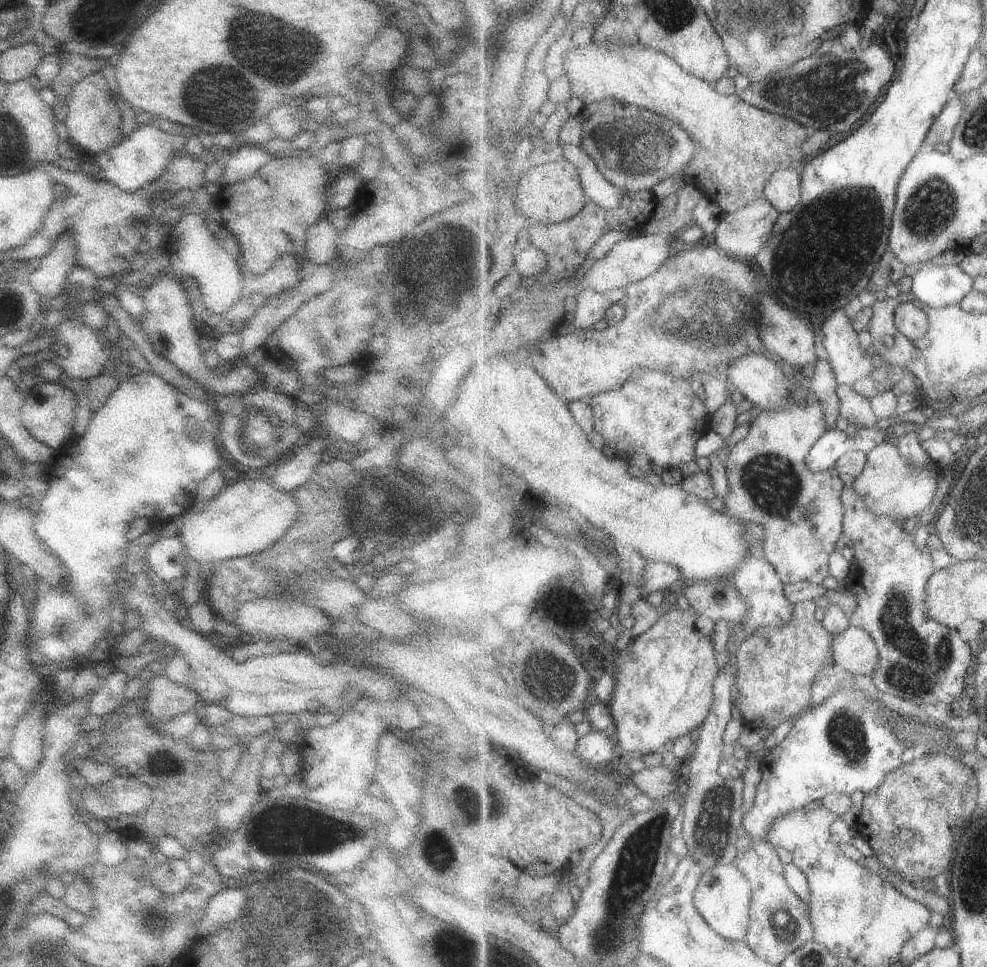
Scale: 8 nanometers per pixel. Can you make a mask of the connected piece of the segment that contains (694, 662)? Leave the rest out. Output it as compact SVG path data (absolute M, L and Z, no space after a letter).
M693 608L686 610L671 609L667 614L664 614L647 632L642 635L635 637L622 651L617 651L618 657L617 668L615 668L614 675L616 677L616 689L613 698L610 700L611 712L614 718L613 733L616 743L618 744L618 750L621 757L625 756L642 756L643 754L651 754L652 752L660 752L669 742L669 740L675 741L678 738L684 737L685 735L695 734L696 728L701 728L702 724L706 721L706 718L710 716L710 710L713 709L714 704L714 684L716 678L721 672L721 660L715 652L715 644L713 644L713 638L707 634L703 634L703 630L699 630L699 626L695 626L695 618L697 612Z

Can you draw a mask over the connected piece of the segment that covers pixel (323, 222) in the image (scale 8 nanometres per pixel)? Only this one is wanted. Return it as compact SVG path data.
M326 213L309 227L306 232L306 253L310 262L316 265L329 265L336 258L338 232L327 219Z

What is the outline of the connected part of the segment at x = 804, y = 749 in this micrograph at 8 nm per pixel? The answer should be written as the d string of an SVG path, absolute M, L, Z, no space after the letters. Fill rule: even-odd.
M839 689L824 699L817 699L816 705L811 706L808 711L805 711L801 714L801 716L799 716L799 718L796 719L787 736L775 748L767 751L759 763L764 777L761 784L758 786L758 791L755 795L753 806L744 814L745 835L751 840L765 840L770 833L771 826L775 824L776 819L782 817L783 815L789 814L791 811L803 809L803 807L807 806L809 802L815 802L815 800L821 801L825 798L825 796L827 796L827 794L831 794L831 792L846 795L851 798L852 794L859 792L859 790L863 790L865 794L870 793L871 790L875 790L875 788L877 788L877 786L885 780L885 776L887 776L889 772L893 772L893 770L898 769L899 766L903 764L901 756L903 756L903 752L907 750L906 744L895 736L894 732L896 728L892 727L888 723L890 720L890 715L895 714L895 711L887 708L880 700L873 698L866 692L858 691L857 689Z

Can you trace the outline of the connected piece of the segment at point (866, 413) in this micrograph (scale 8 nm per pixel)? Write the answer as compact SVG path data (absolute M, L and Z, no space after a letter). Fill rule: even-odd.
M839 385L837 392L840 398L840 413L845 421L852 426L859 425L868 429L877 426L879 414L873 414L869 399L855 394L851 385Z

